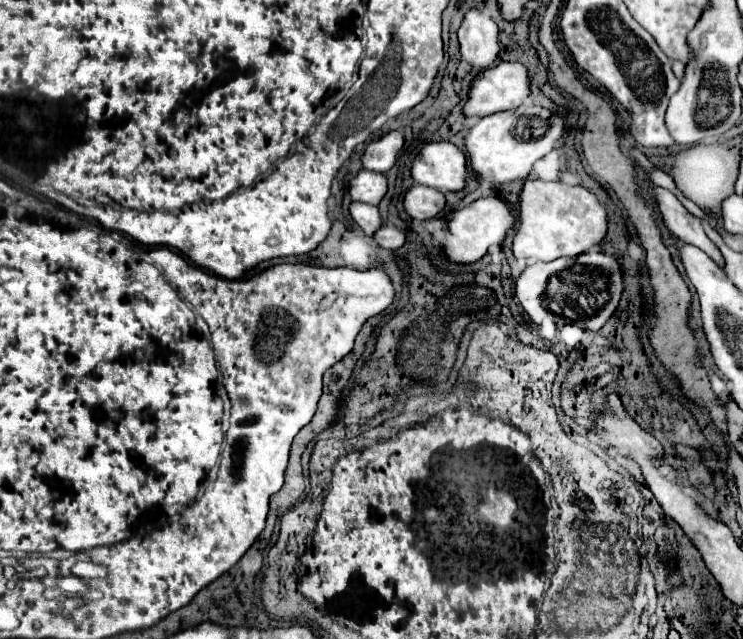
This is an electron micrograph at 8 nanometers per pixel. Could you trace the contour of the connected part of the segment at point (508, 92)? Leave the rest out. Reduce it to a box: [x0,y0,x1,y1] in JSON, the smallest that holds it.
[462,63,528,117]

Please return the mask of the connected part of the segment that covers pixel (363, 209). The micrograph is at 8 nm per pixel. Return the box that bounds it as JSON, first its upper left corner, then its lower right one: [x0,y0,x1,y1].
[350,203,380,235]

